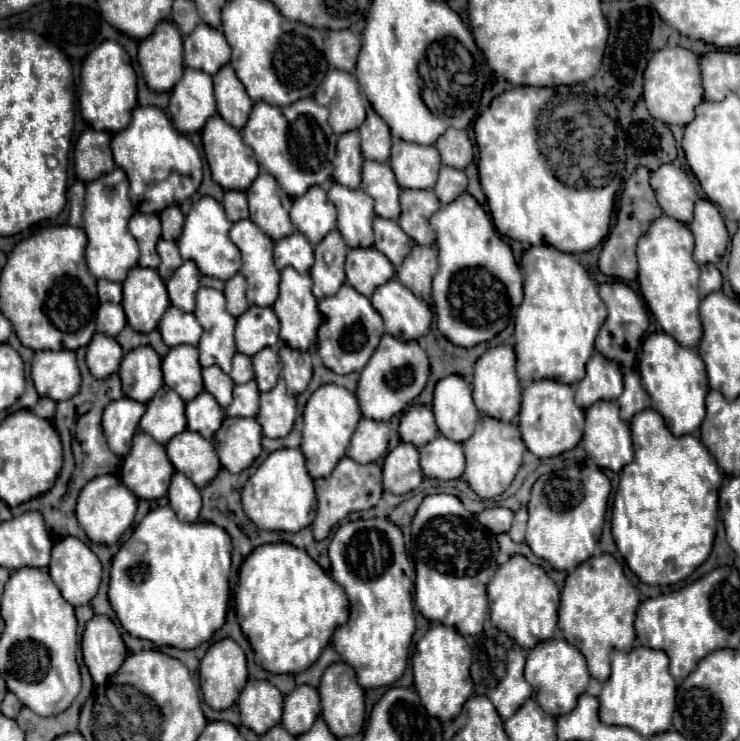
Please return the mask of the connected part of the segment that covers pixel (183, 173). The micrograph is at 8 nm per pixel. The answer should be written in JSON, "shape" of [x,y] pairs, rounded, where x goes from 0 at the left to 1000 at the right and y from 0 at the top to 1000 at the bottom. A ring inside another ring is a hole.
{"shape":[[[182,144],[177,166],[172,174],[155,179],[150,201],[155,223],[174,239],[177,274],[188,287],[215,287],[215,282],[223,282],[226,277],[242,277],[272,250],[274,220],[264,196],[242,179],[212,144]]]}

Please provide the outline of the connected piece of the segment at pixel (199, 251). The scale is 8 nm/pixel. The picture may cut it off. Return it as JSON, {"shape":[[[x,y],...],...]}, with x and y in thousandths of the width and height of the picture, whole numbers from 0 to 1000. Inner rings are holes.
{"shape":[[[272,266],[266,274],[261,274],[258,285],[250,293],[250,304],[247,312],[239,323],[245,347],[250,352],[264,352],[266,363],[274,371],[307,379],[312,377],[320,366],[323,366],[323,336],[318,336],[318,331],[312,331],[312,323],[307,320],[307,314],[312,312],[312,298],[307,298],[307,290],[301,287],[299,274],[293,274],[288,266]]]}

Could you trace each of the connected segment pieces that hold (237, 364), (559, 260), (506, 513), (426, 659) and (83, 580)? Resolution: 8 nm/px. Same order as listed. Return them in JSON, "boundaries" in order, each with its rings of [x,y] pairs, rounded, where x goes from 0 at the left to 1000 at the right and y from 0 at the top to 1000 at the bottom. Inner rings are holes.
{"boundaries":[[[[318,476],[315,482],[315,498],[309,503],[309,509],[323,520],[323,517],[334,517],[342,511],[342,498],[339,498],[339,484],[328,476]]],[[[745,331],[715,333],[704,347],[709,374],[707,409],[696,420],[696,479],[699,506],[704,514],[747,511],[758,517],[780,517],[804,471],[809,439],[820,428],[820,417],[807,395],[804,379],[793,371],[777,344],[755,341]]],[[[664,684],[655,687],[645,695],[647,706],[658,714],[664,714],[666,719],[685,719],[691,714],[691,703],[693,703],[693,690],[685,684]]],[[[585,843],[564,868],[555,897],[561,911],[561,930],[577,962],[596,973],[615,970],[626,949],[639,938],[639,919],[634,911],[636,876],[626,857],[620,857],[612,846]]],[[[93,722],[74,733],[72,746],[69,746],[69,760],[66,760],[66,776],[74,784],[74,789],[80,792],[80,798],[85,800],[85,806],[99,819],[107,819],[107,816],[118,816],[128,806],[134,787],[136,787],[139,768],[136,768],[131,749],[109,727]]]]}

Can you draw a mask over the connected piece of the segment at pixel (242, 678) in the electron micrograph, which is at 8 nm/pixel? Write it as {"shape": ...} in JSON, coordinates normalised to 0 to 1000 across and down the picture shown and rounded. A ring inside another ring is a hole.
{"shape":[[[315,862],[291,865],[280,876],[277,887],[272,889],[269,916],[272,916],[274,943],[277,943],[277,949],[282,954],[288,954],[288,957],[307,957],[307,954],[318,951],[318,946],[320,946],[328,924],[334,922],[334,895],[331,895],[328,876]]]}

